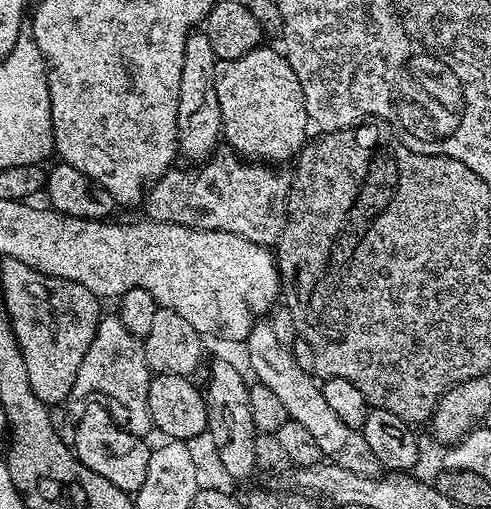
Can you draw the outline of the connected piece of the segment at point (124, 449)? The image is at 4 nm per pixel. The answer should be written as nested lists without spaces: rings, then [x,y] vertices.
[[[100,404],[86,405],[81,419],[77,422],[77,431],[71,437],[71,449],[77,455],[78,460],[91,472],[99,472],[103,480],[111,480],[115,488],[123,488],[130,492],[136,492],[147,475],[148,458],[151,446],[144,438],[131,436],[106,412]]]

